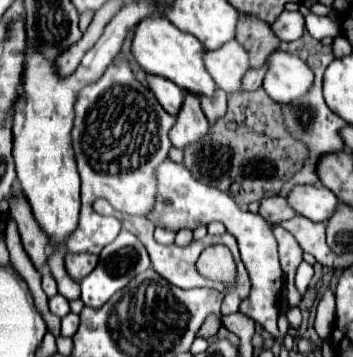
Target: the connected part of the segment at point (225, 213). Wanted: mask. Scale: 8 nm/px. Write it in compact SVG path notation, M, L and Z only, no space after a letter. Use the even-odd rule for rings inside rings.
M165 161L157 169L157 203L153 209L153 215L149 219L155 225L169 227L173 231L179 231L183 227L195 229L199 225L209 225L211 221L221 221L227 231L237 239L239 251L241 251L241 261L245 263L245 269L249 271L251 277L251 293L249 297L241 303L239 311L243 315L251 317L253 321L261 323L263 329L273 333L277 339L281 339L277 331L277 317L279 317L279 299L283 291L283 271L279 267L279 255L277 255L277 241L273 237L271 225L257 213L251 213L247 209L241 209L229 195L221 193L217 187L209 187L197 179L185 169L185 165Z

